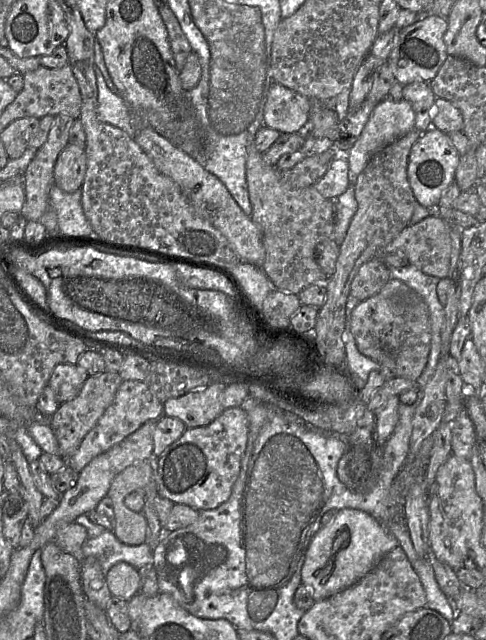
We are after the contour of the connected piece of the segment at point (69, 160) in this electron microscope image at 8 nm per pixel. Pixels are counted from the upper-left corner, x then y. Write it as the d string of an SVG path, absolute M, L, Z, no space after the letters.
M67 144L54 167L54 185L72 193L82 187L87 169L85 148Z

